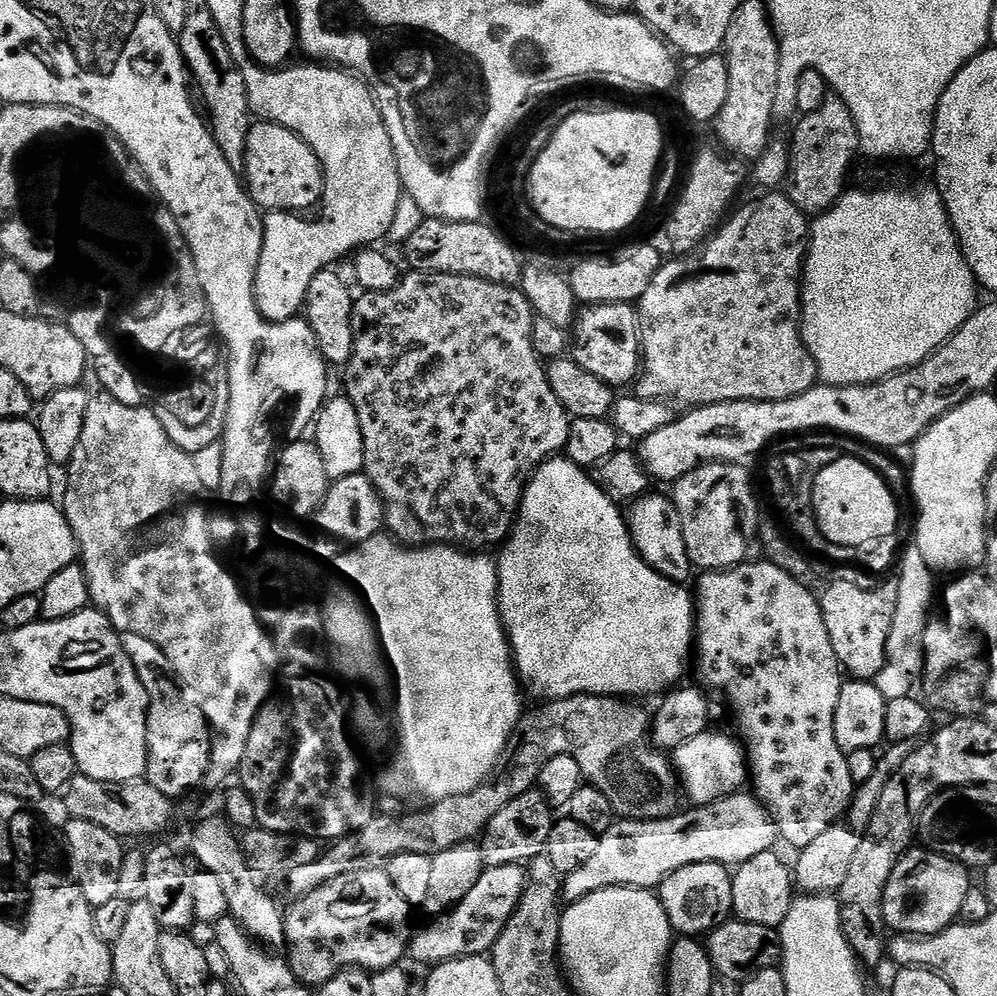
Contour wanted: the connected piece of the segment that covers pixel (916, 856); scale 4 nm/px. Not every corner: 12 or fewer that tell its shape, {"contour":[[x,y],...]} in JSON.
{"contour":[[909,850],[890,874],[884,923],[923,938],[959,921],[965,865]]}

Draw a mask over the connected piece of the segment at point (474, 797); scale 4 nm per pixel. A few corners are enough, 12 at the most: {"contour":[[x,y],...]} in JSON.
{"contour":[[614,696],[541,703],[474,790],[377,814],[286,877],[293,897],[483,837],[570,754],[621,820],[681,811],[650,712]]}

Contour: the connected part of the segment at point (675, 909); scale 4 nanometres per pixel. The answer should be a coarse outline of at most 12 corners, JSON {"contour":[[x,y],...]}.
{"contour":[[682,866],[658,895],[673,933],[703,937],[733,915],[732,872]]}

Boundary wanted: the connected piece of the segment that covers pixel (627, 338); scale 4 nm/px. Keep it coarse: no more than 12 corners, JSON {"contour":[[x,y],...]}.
{"contour":[[632,304],[581,307],[578,366],[614,390],[641,375]]}

